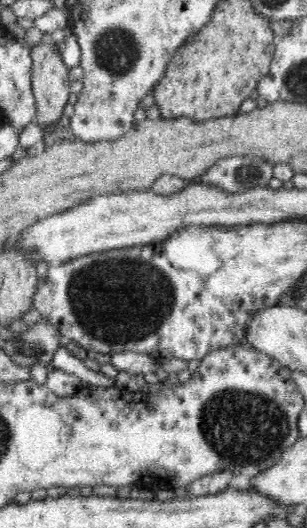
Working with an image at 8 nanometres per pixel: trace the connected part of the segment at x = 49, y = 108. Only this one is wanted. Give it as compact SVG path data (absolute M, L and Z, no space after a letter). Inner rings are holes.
M32 34L34 40L32 61L32 92L35 98L35 119L43 131L49 133L61 121L63 109L71 95L68 68L63 60L52 49L51 39L47 35Z

